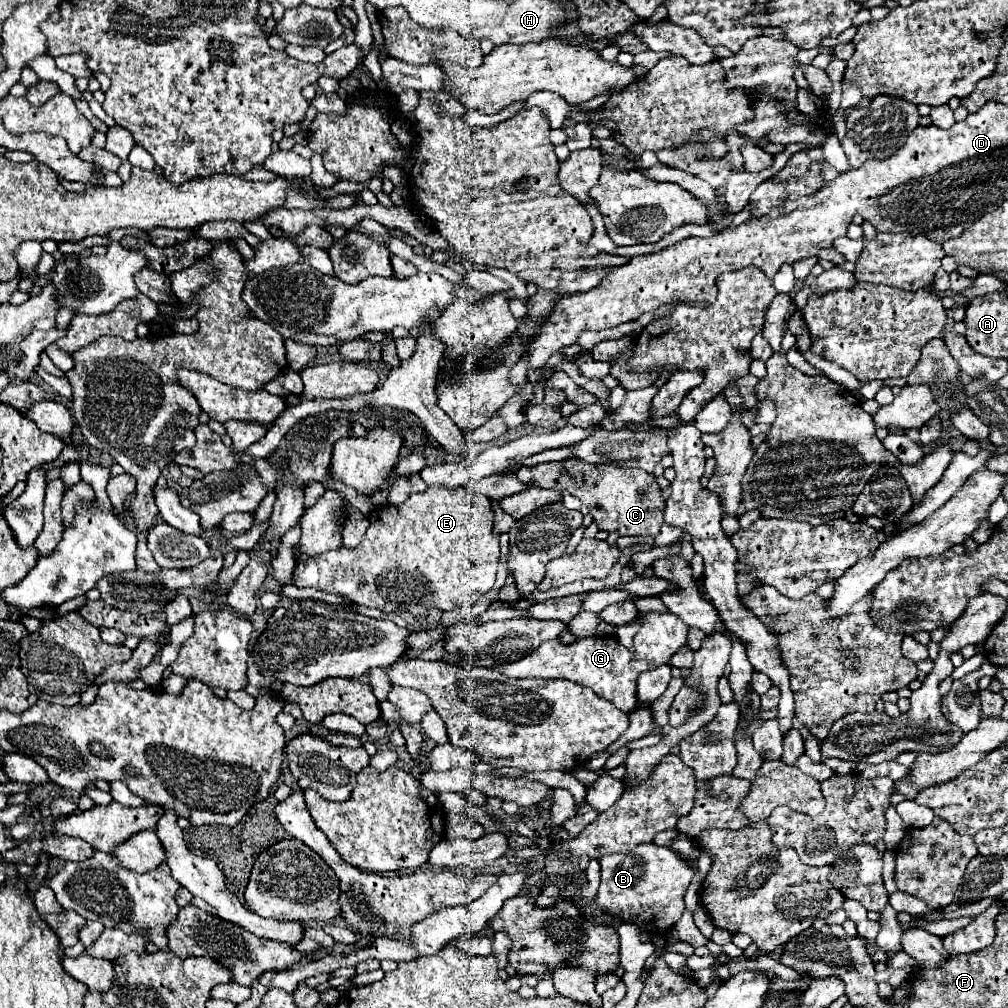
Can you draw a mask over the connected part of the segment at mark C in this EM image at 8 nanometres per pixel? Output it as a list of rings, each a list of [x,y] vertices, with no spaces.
[[[568,459],[534,466],[531,482],[539,488],[569,492],[579,498],[589,508],[599,530],[605,532],[619,532],[619,536],[655,536],[665,522],[665,500],[661,498],[661,488],[655,482],[655,476],[645,470],[625,470],[615,464],[589,464],[583,460]]]

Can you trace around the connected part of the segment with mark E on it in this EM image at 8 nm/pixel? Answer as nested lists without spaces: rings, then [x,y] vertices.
[[[463,486],[455,490],[427,488],[423,494],[409,496],[403,504],[375,506],[367,520],[369,528],[359,546],[341,546],[321,556],[301,556],[293,570],[293,586],[313,586],[329,594],[345,596],[359,606],[379,608],[383,612],[409,612],[413,616],[425,616],[431,610],[449,612],[457,606],[471,606],[493,588],[501,552],[499,538],[493,534],[493,508],[487,496],[469,494]]]

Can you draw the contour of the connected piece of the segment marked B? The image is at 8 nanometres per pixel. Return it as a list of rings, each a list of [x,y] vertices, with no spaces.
[[[653,842],[641,844],[631,852],[613,852],[601,856],[601,886],[595,906],[615,916],[617,924],[631,922],[639,932],[665,934],[671,930],[685,910],[685,890],[693,878],[691,866],[669,848],[655,846]]]

